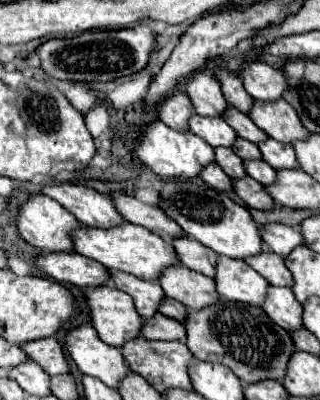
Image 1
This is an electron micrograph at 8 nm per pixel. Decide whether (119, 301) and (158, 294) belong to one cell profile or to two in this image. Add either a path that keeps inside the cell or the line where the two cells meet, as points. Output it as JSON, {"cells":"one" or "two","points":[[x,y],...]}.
{"cells":"two","points":[[109,284],[130,295],[135,303],[136,311],[143,319]]}

